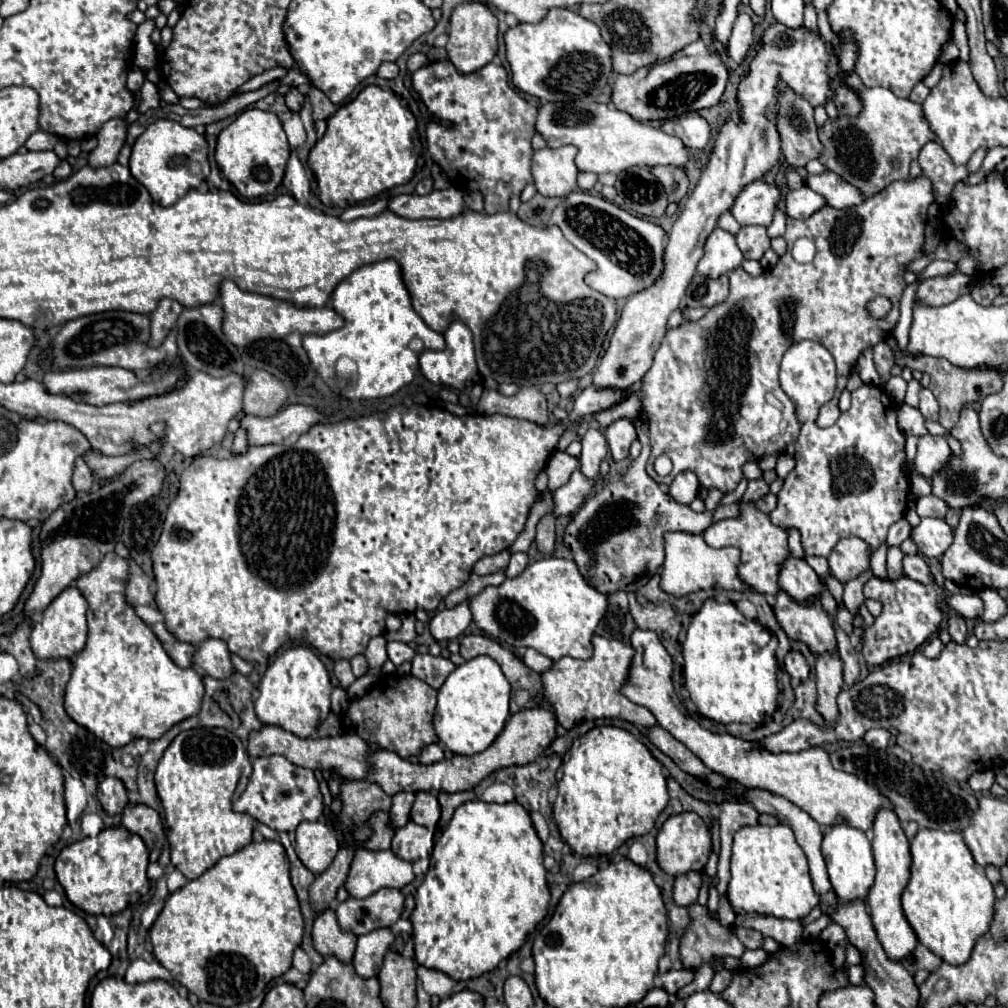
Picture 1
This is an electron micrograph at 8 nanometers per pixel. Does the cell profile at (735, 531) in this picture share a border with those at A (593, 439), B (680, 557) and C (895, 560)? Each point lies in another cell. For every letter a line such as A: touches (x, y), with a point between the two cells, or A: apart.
A: apart
B: touches (739, 562)
C: apart

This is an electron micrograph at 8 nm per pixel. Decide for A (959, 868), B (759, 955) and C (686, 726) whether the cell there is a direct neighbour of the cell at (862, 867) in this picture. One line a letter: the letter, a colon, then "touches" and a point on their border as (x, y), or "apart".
A: apart
B: apart
C: touches (847, 823)

